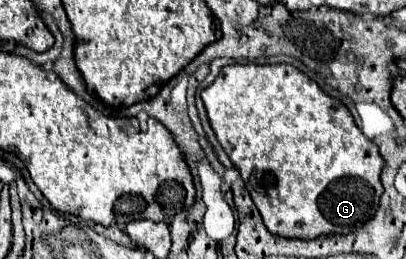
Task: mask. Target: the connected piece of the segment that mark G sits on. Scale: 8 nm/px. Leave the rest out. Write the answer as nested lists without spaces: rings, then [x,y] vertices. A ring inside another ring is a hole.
[[[231,64],[231,66],[223,66],[219,76],[215,78],[215,82],[201,92],[201,98],[205,102],[209,122],[217,134],[217,140],[221,142],[223,150],[231,158],[233,166],[241,172],[241,178],[249,190],[257,210],[261,212],[267,230],[271,230],[273,234],[279,234],[285,238],[305,238],[305,240],[313,240],[323,234],[349,234],[349,232],[355,232],[357,228],[361,228],[375,214],[375,210],[379,206],[379,198],[383,194],[383,184],[379,180],[379,174],[381,174],[381,168],[385,166],[377,144],[371,142],[357,128],[351,112],[347,110],[347,106],[341,100],[325,94],[317,86],[315,80],[311,80],[307,74],[303,74],[295,66],[291,66],[291,64],[265,64],[265,66],[261,66],[261,64]]]

